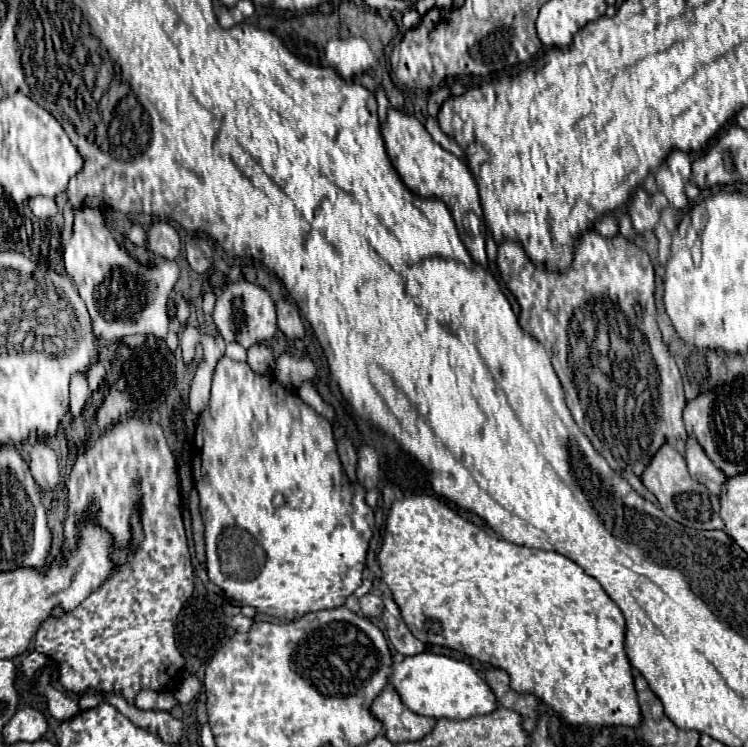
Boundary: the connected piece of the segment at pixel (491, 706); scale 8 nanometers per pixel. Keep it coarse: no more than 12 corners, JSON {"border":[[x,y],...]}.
{"border":[[430,651],[394,663],[402,703],[434,719],[498,709],[466,661]]}

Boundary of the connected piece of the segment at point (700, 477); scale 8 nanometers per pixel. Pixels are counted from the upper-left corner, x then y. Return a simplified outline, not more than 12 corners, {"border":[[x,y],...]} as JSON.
{"border":[[692,437],[686,441],[690,475],[720,495],[726,475]]}

